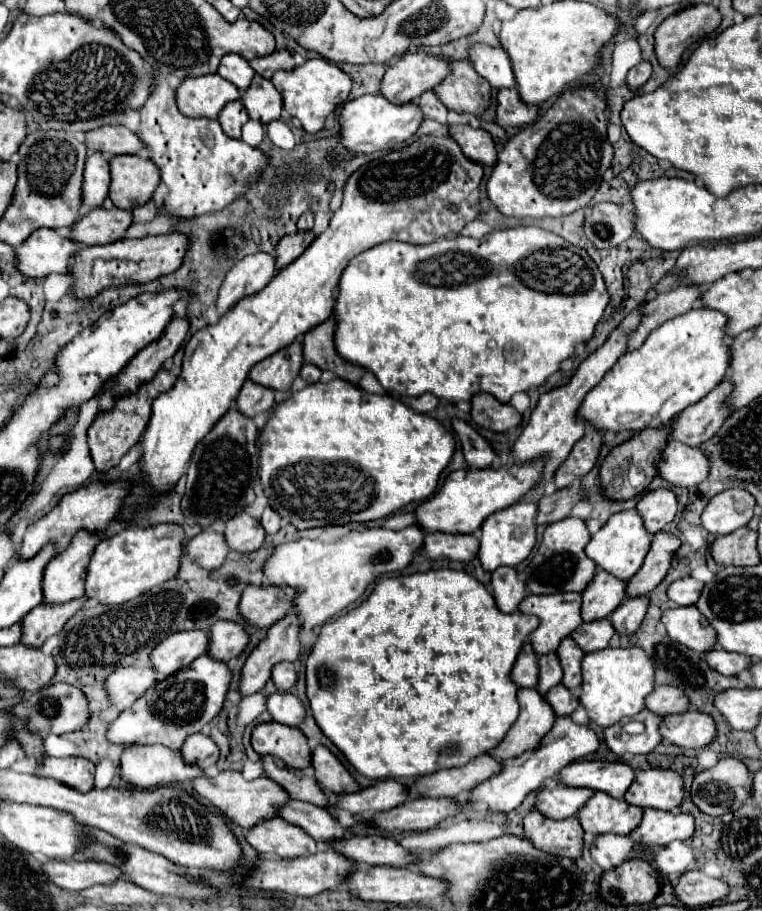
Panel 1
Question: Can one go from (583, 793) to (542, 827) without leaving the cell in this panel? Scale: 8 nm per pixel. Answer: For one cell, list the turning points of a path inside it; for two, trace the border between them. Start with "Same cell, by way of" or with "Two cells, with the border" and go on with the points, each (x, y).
Two cells, with the border (534, 809), (540, 811), (540, 814), (543, 814), (546, 818), (551, 818), (552, 820), (565, 820), (566, 818), (570, 818), (570, 816), (576, 815)

